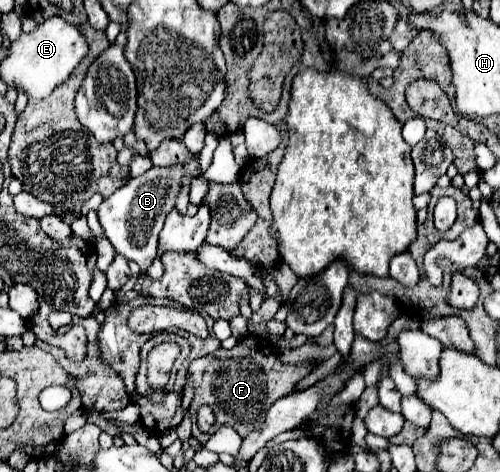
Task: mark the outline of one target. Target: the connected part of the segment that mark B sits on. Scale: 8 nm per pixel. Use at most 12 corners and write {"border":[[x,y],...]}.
{"border":[[186,165],[152,167],[96,209],[106,239],[142,273]]}

